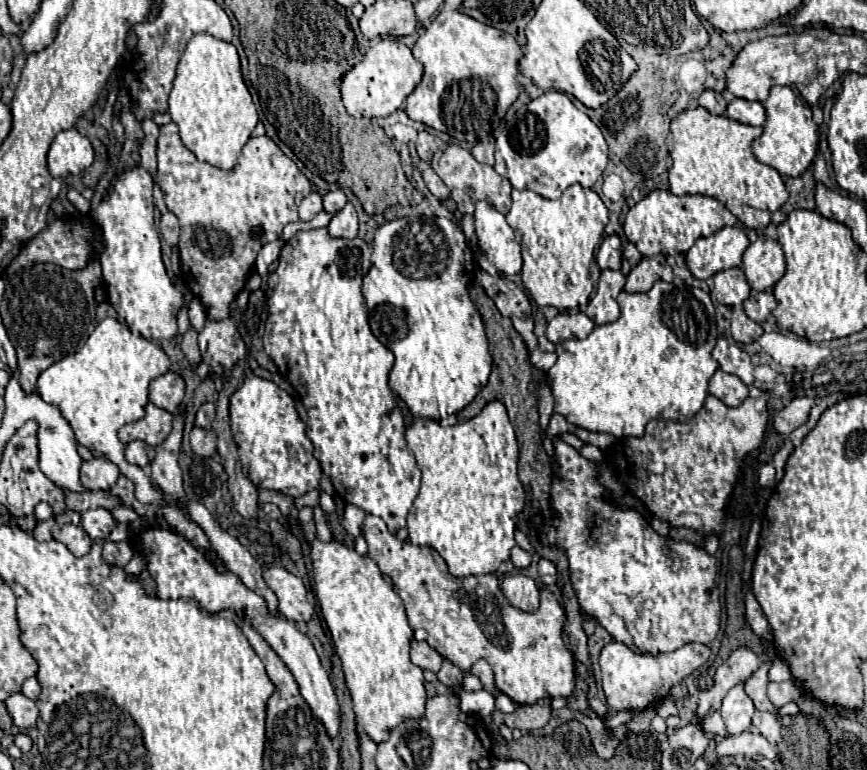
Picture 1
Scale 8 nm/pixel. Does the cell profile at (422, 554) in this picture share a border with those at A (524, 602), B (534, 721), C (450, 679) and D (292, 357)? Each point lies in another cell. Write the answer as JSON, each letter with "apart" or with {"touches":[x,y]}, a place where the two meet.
{"A":{"touches":[515,606]},"B":{"touches":[535,702]},"C":{"touches":[455,664]},"D":{"touches":[382,520]}}

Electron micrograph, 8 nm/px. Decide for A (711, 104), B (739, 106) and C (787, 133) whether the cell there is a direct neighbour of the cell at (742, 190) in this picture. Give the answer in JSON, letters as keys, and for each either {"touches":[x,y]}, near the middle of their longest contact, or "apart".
{"A":{"touches":[710,112]},"B":{"touches":[741,122]},"C":{"touches":[759,160]}}

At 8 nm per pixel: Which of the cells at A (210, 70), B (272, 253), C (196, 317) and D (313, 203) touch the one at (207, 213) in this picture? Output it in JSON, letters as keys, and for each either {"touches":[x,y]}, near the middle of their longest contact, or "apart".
{"A":{"touches":[204,161]},"B":{"touches":[256,257]},"C":{"touches":[202,306]},"D":{"touches":[300,203]}}

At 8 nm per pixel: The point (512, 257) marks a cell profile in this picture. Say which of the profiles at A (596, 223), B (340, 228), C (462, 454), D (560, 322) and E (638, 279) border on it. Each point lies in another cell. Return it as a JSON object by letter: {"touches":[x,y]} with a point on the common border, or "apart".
{"A":{"touches":[517,241]},"B":"apart","C":"apart","D":"apart","E":"apart"}

